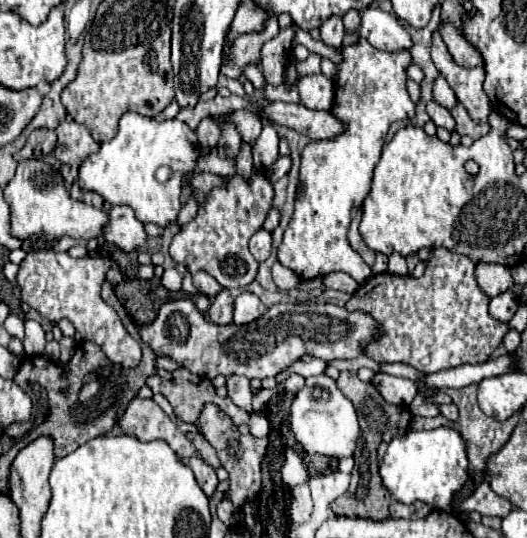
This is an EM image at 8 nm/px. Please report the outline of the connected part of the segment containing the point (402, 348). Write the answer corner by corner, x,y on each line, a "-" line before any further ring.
437,247
433,249
433,257
427,261
425,275
419,279
415,279
413,275
401,277
391,273
373,275
371,279
367,279
345,305
349,311
359,309
373,315
373,319
383,325
381,339
367,345
365,349
367,355
377,363
407,363
427,375
437,373
441,369
453,369
465,363
475,365
487,361
493,349
501,343
509,325
493,319
487,313
489,297
479,289
473,271
475,271
475,263
469,257

